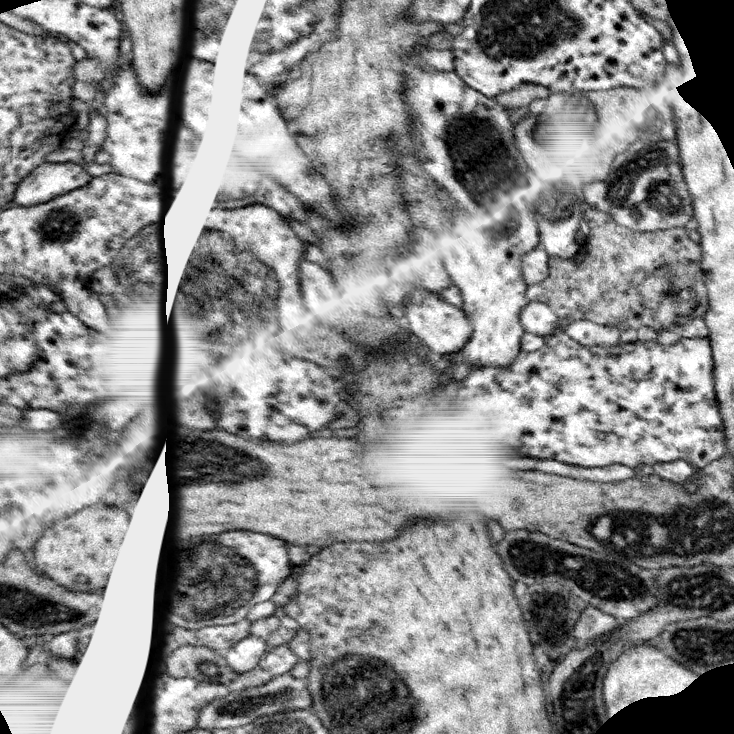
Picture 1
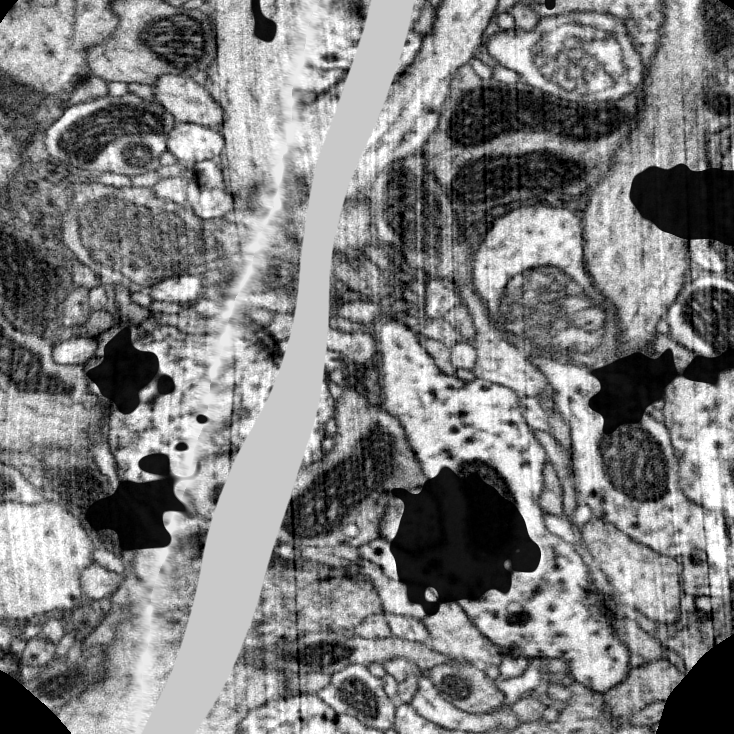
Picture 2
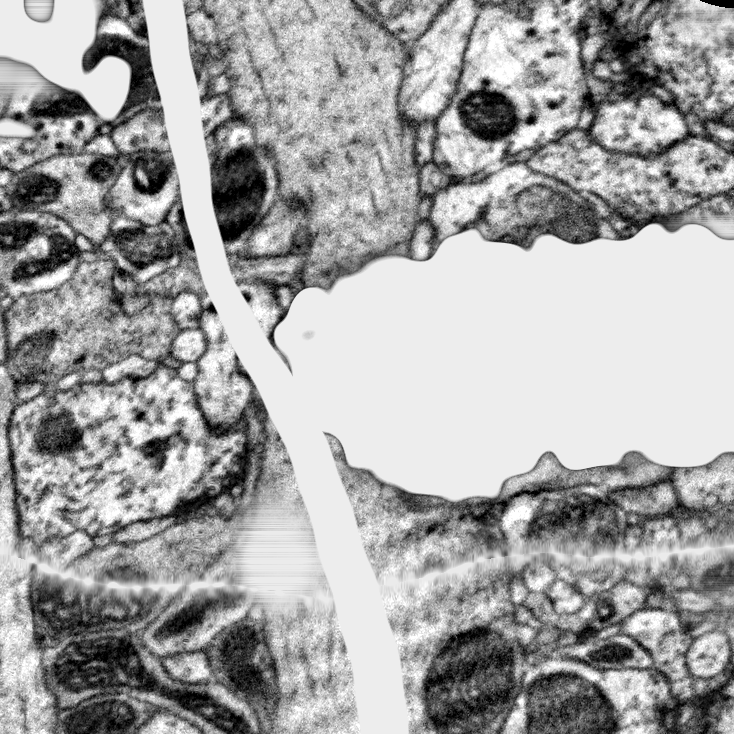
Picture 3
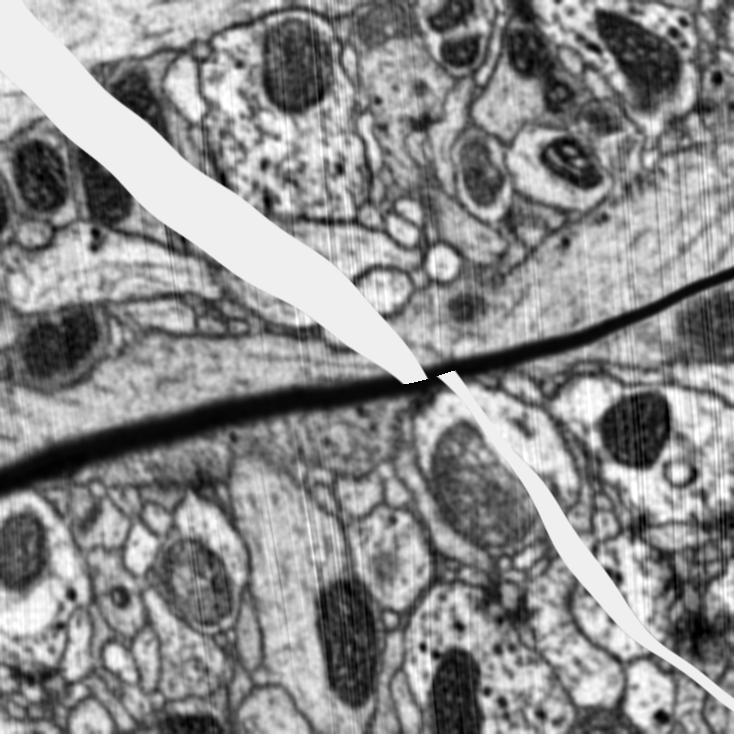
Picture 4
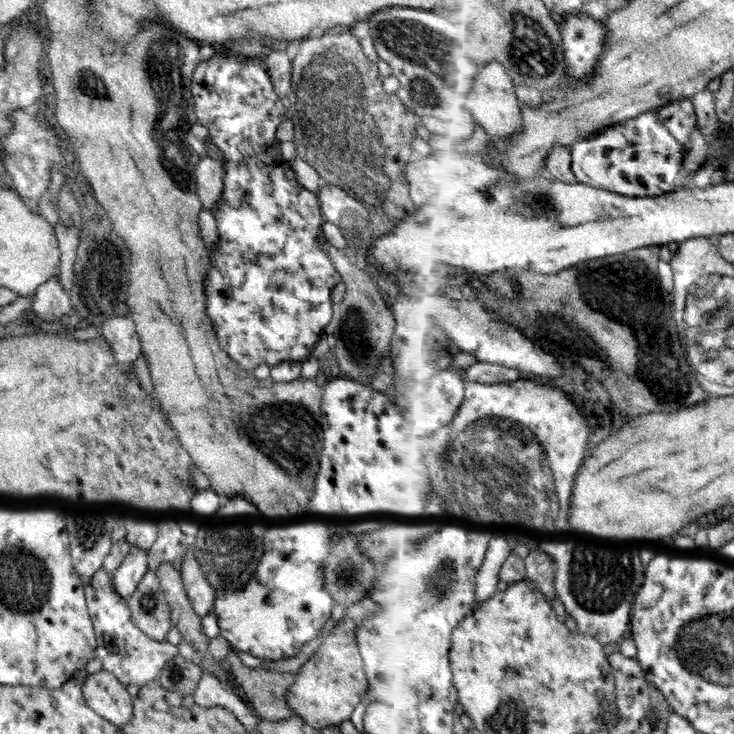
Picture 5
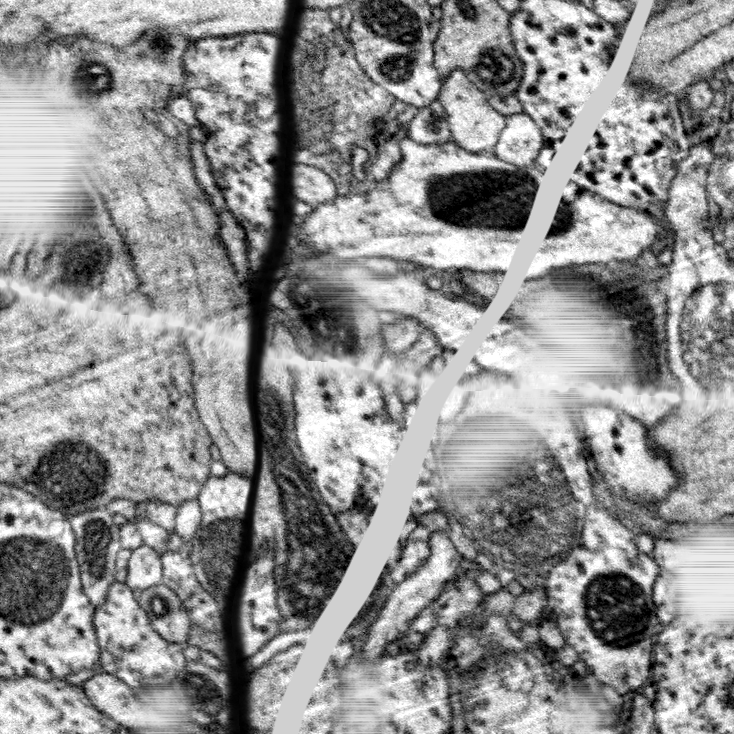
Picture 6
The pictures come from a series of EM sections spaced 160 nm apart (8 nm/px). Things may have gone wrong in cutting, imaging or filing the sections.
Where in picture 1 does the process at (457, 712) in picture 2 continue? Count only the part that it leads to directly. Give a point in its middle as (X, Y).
(244, 655)

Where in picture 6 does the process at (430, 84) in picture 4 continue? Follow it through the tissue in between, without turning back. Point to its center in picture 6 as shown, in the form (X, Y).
(315, 97)

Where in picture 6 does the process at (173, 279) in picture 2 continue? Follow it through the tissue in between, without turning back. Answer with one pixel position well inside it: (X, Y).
(310, 183)

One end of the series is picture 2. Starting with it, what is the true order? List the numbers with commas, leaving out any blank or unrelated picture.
2, 5, 6, 1, 3, 4

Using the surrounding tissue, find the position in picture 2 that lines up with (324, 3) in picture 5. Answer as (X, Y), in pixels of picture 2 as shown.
(26, 176)

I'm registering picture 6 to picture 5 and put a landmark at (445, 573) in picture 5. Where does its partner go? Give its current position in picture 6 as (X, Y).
(448, 609)

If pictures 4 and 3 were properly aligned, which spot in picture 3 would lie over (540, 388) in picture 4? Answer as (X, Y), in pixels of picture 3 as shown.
(443, 196)

